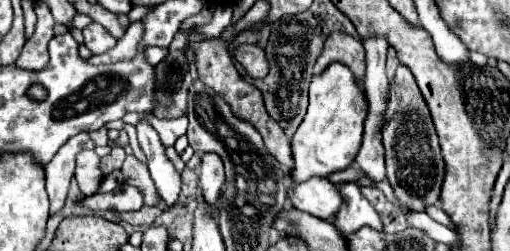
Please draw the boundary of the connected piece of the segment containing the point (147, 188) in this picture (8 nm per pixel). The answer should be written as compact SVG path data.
M127 156L125 162L123 162L121 172L123 172L127 184L133 184L133 186L137 186L139 190L143 190L147 204L157 204L155 184L153 184L153 180L151 180L149 170L147 170L145 164L141 164L135 156Z

